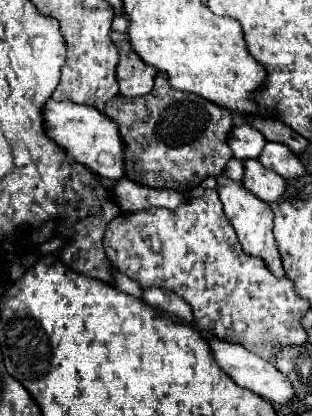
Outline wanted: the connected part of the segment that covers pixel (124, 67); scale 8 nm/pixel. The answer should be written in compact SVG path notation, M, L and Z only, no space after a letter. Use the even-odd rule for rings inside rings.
M128 42L118 46L118 52L120 52L120 62L116 68L116 76L120 84L120 94L130 98L148 94L154 86L154 76L158 70L144 64Z

